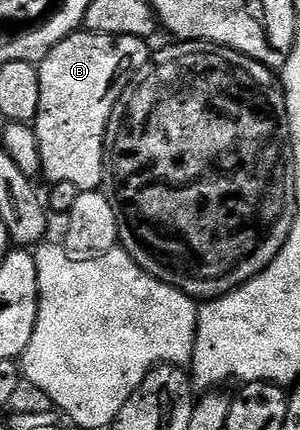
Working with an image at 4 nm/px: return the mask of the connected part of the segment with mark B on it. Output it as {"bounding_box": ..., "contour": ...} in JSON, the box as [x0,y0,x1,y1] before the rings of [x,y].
{"bounding_box":[33,29,152,192],"contour":[[[79,29],[73,35],[69,35],[64,41],[60,41],[60,45],[56,45],[56,49],[52,49],[52,53],[48,53],[48,57],[44,57],[41,63],[37,64],[38,76],[40,77],[40,99],[39,109],[33,121],[33,129],[36,133],[36,141],[40,141],[40,161],[42,162],[41,174],[50,178],[51,184],[60,181],[68,181],[72,185],[76,185],[79,192],[96,191],[103,186],[106,177],[106,130],[108,129],[108,121],[112,117],[112,109],[116,105],[116,101],[124,93],[124,89],[129,85],[130,80],[141,67],[145,67],[150,62],[152,54],[151,44],[147,40],[140,37],[128,37],[127,35],[97,35],[85,29]]]}

